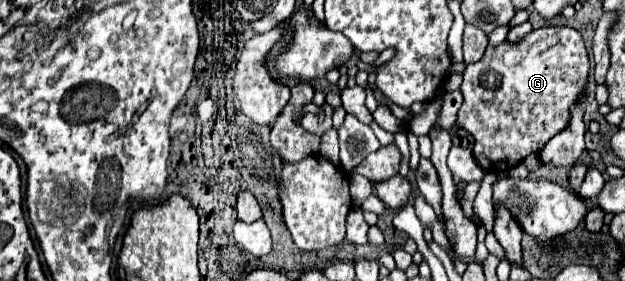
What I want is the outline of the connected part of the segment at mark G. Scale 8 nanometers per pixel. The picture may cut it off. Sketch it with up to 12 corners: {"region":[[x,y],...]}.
{"region":[[579,30],[487,46],[457,122],[483,172],[563,132],[585,100]]}

